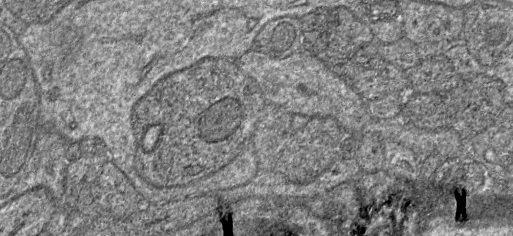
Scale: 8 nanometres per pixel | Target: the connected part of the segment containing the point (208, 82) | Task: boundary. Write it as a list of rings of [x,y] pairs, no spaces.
[[[206,58],[187,69],[170,74],[134,107],[136,171],[156,187],[174,187],[187,185],[220,170],[251,141],[265,106],[266,100],[258,84],[242,72],[233,60]]]

